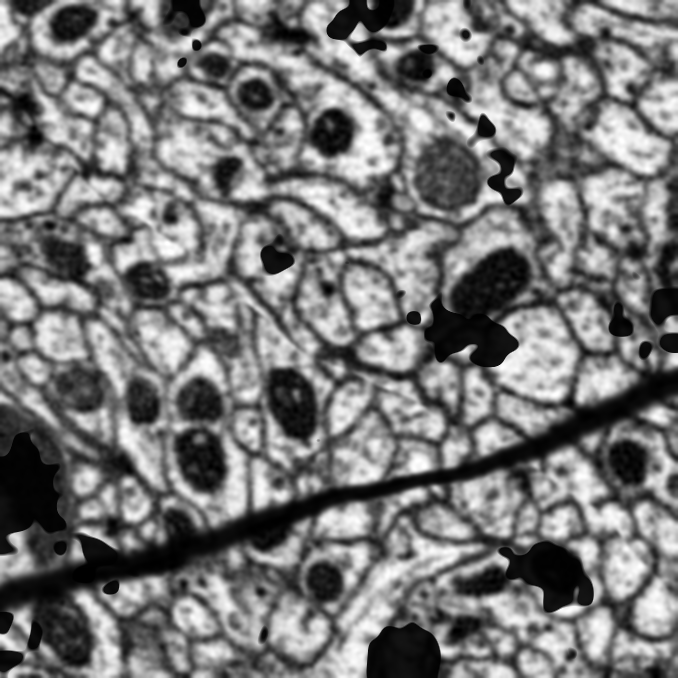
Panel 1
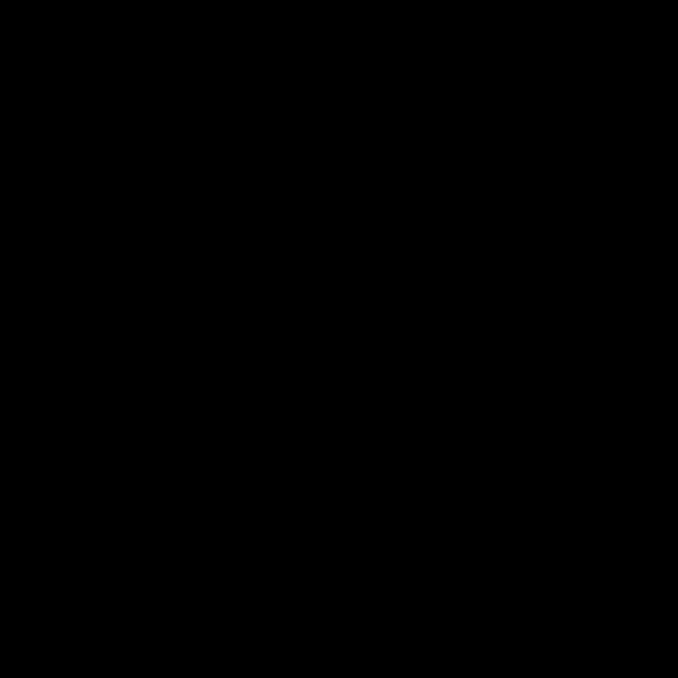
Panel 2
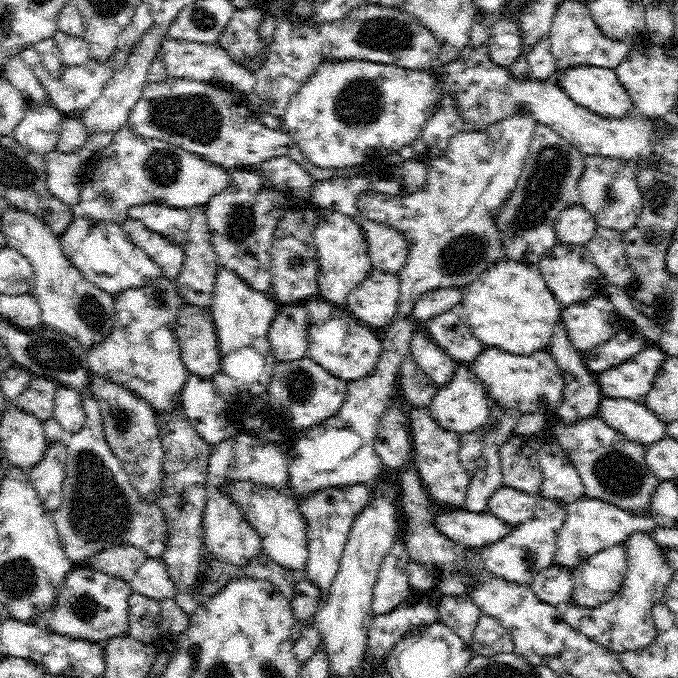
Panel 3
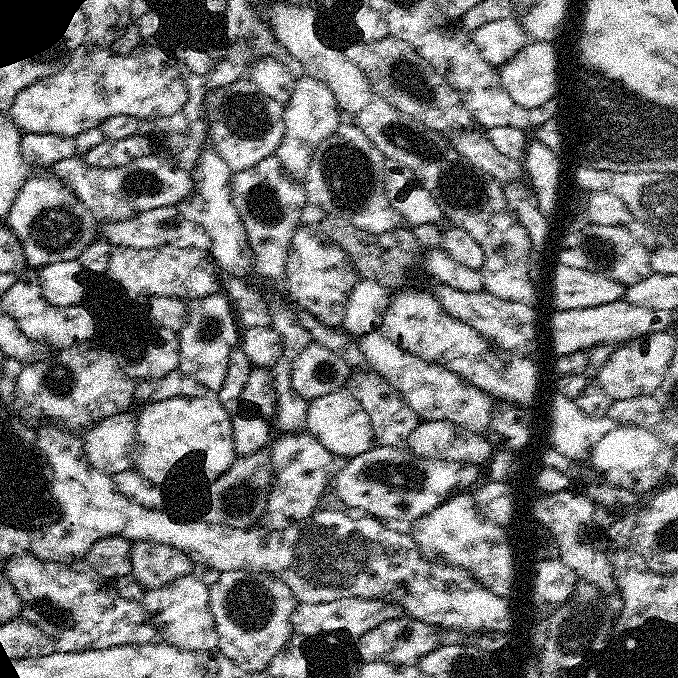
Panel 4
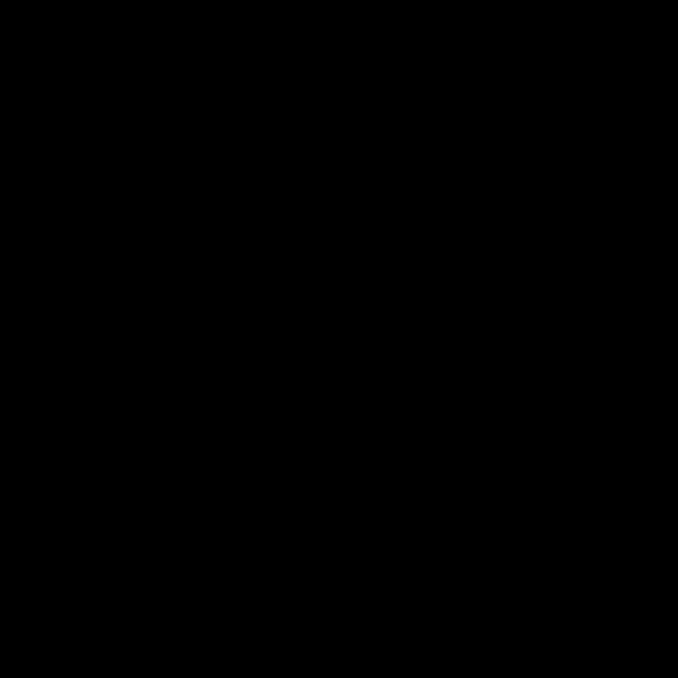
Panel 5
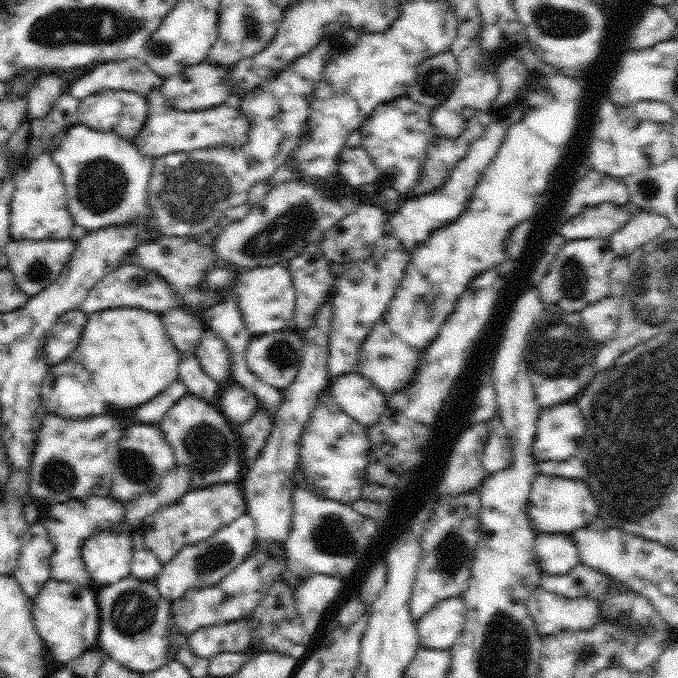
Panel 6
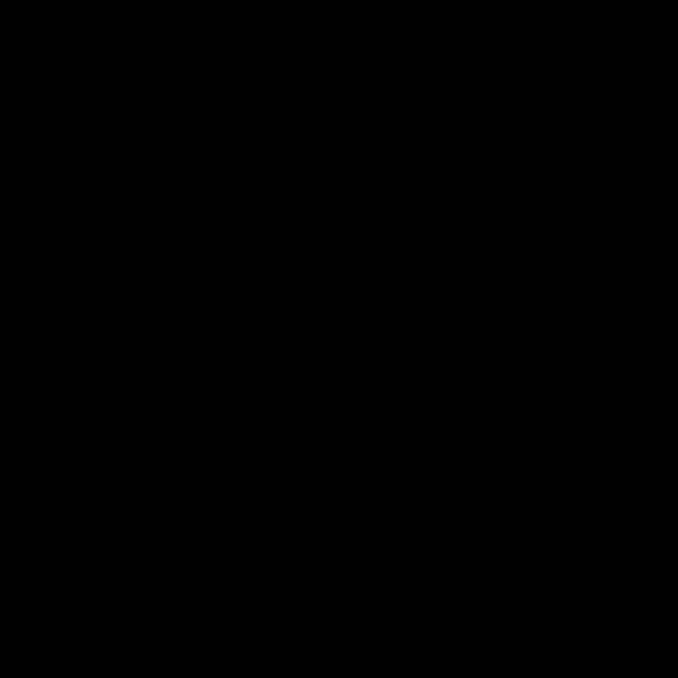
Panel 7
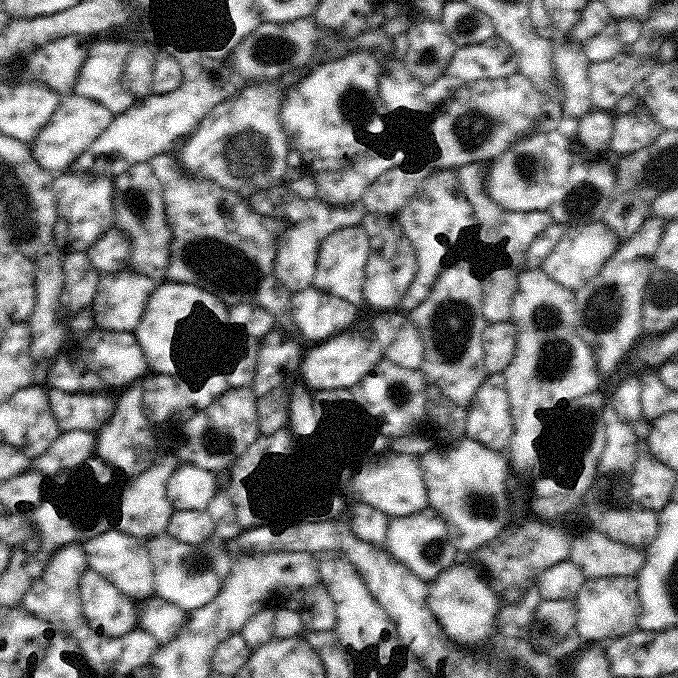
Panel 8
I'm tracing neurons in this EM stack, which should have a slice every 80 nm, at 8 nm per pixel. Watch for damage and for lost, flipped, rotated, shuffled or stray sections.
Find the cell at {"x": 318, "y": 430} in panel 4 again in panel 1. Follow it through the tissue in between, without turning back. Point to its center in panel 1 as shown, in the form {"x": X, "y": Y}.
{"x": 368, "y": 290}

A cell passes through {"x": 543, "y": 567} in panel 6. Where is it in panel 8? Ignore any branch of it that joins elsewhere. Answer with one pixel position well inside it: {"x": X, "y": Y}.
{"x": 650, "y": 485}

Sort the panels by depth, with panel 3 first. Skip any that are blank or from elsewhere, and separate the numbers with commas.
3, 8, 1, 4, 6

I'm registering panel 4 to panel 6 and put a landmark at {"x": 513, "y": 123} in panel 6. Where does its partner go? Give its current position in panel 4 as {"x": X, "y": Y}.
{"x": 579, "y": 472}

